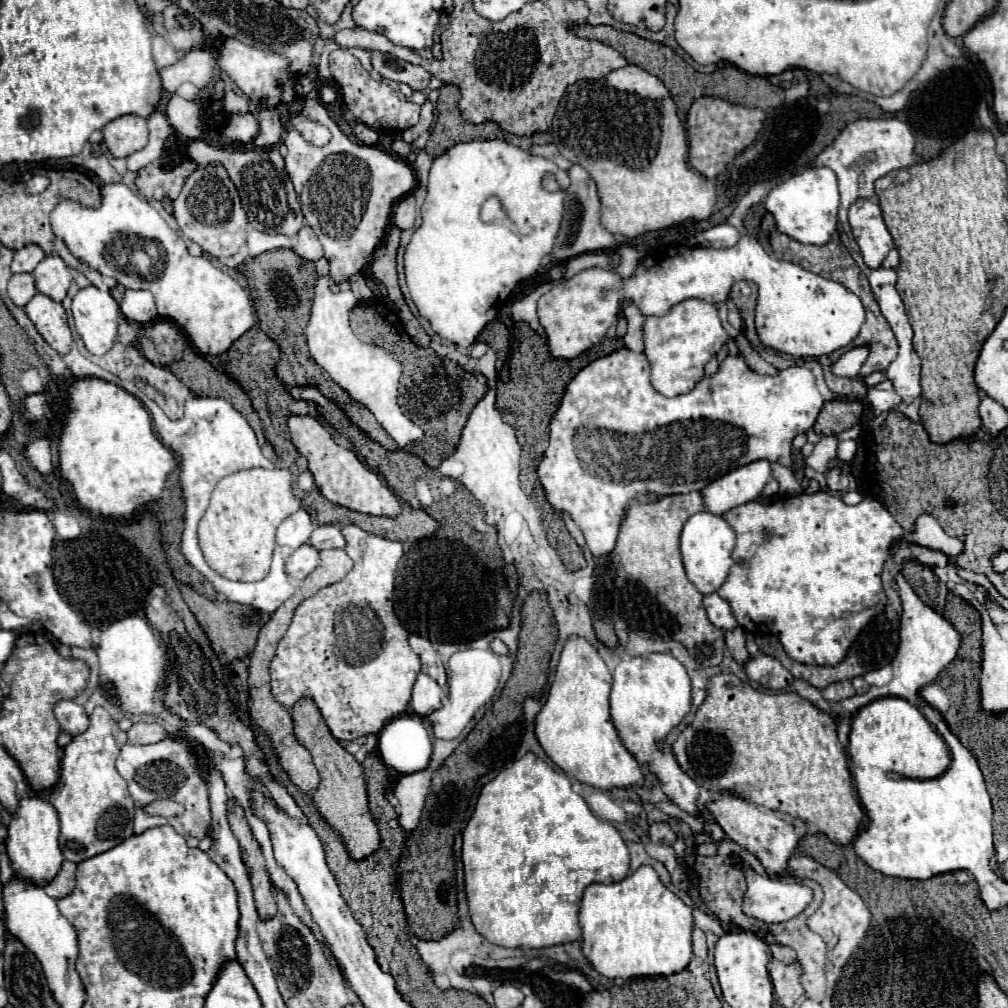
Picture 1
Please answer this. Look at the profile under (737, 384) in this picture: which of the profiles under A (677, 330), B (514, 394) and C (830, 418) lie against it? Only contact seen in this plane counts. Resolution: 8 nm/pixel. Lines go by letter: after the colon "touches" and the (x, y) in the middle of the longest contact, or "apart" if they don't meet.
A: touches (656, 389)
B: touches (560, 403)
C: touches (817, 414)

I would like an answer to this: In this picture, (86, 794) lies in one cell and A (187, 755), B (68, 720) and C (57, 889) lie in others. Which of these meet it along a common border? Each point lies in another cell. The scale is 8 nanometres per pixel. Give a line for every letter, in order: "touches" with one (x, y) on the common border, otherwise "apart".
A: touches (126, 786)
B: touches (86, 729)
C: touches (71, 861)

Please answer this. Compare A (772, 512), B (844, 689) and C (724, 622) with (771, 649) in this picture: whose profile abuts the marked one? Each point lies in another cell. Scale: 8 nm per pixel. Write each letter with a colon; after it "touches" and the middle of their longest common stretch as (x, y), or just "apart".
A: touches (817, 664)
B: touches (836, 681)
C: apart

